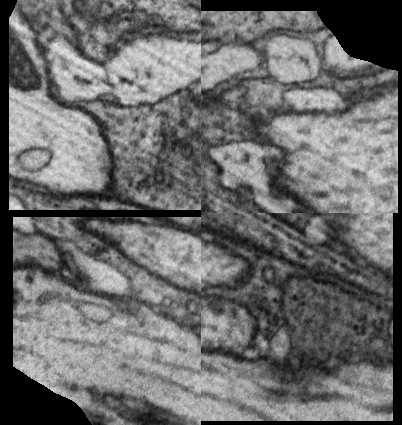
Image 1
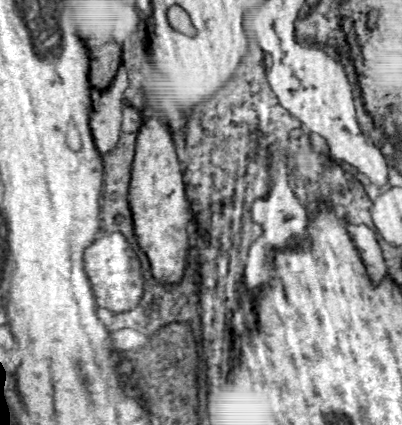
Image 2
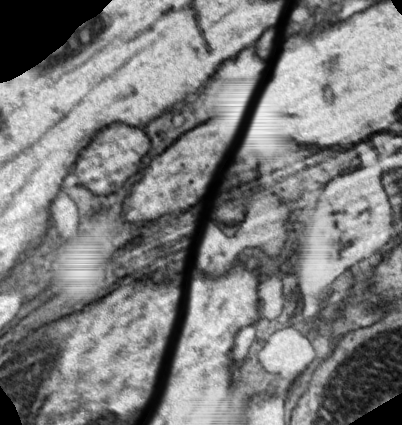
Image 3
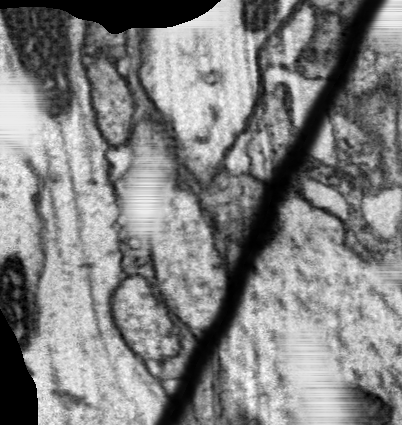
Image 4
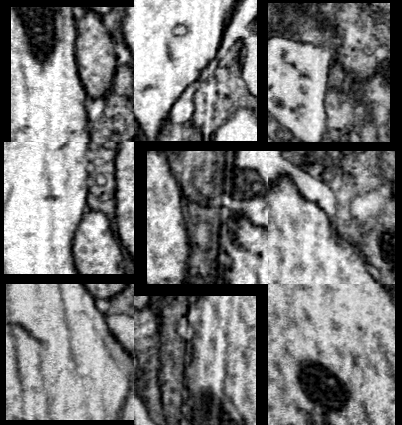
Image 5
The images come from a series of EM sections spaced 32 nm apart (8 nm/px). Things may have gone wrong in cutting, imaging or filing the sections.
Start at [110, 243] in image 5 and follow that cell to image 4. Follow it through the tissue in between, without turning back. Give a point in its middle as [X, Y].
[142, 320]

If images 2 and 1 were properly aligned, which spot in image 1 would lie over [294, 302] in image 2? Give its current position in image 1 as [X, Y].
[324, 190]

